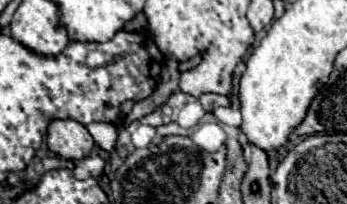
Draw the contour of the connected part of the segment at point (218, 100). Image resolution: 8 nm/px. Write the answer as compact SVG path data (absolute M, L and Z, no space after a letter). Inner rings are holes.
M202 94L200 102L202 102L206 112L212 112L218 106L230 106L230 98L228 96L220 96L220 94Z

